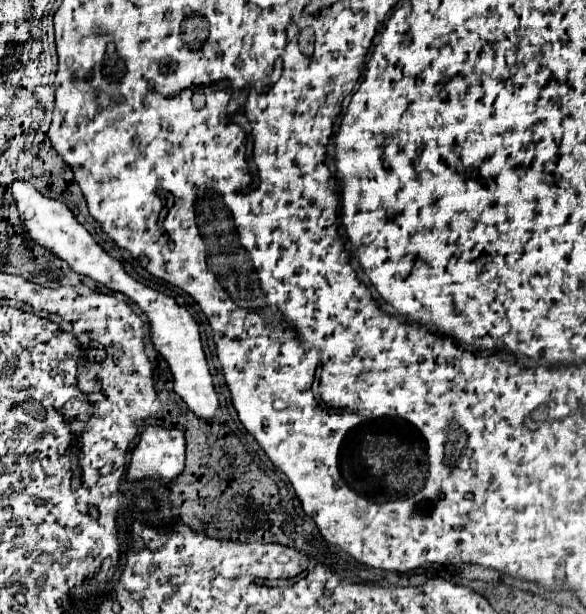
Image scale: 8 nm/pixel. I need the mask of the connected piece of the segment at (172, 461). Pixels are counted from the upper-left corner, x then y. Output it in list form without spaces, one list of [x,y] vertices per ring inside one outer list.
[[[147,426],[145,432],[141,434],[139,444],[135,446],[131,454],[131,464],[129,464],[129,478],[131,480],[141,480],[145,476],[149,478],[161,478],[163,482],[171,482],[175,476],[183,472],[185,462],[185,438],[183,432],[177,428],[161,428],[161,426]]]

